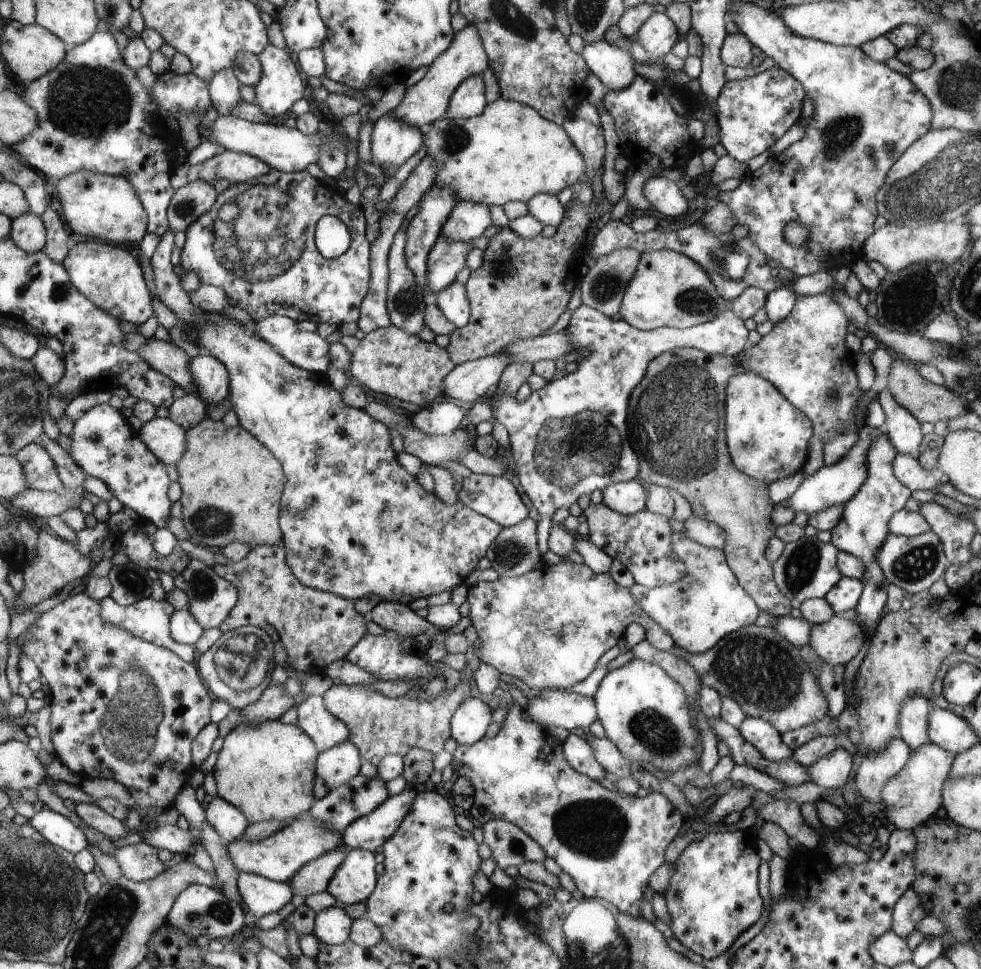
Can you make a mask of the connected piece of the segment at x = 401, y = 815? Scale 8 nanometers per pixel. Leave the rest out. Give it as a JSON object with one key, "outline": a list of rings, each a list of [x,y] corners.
{"outline":[[[407,786],[400,794],[390,795],[370,814],[351,822],[343,830],[343,842],[350,849],[379,852],[397,830],[401,820],[406,818],[417,792]]]}

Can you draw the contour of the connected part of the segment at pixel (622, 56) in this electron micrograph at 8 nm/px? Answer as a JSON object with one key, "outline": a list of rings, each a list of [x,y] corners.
{"outline":[[[604,38],[586,45],[582,54],[588,68],[610,91],[626,88],[637,75],[632,55]]]}

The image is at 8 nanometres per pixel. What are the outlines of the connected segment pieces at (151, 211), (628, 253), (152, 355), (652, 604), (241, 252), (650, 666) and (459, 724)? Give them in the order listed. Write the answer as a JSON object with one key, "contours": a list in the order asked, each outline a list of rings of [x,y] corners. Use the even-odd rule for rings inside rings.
{"contours":[[[[104,31],[96,32],[95,36],[84,44],[68,48],[66,57],[52,72],[25,86],[21,97],[39,115],[39,127],[35,128],[30,137],[23,138],[23,141],[18,141],[8,148],[14,151],[25,165],[48,178],[59,180],[69,174],[78,173],[79,170],[85,170],[128,179],[147,209],[147,232],[161,237],[168,230],[166,210],[169,209],[168,204],[171,204],[170,198],[174,198],[172,194],[175,194],[174,184],[170,184],[170,172],[174,166],[168,156],[170,144],[160,134],[169,132],[168,127],[163,127],[163,124],[156,120],[156,116],[161,116],[159,112],[166,111],[176,116],[181,110],[184,114],[197,114],[204,118],[206,110],[213,106],[209,85],[192,72],[178,75],[168,70],[156,75],[152,92],[148,92],[138,80],[134,69],[128,68],[122,62],[122,57],[118,52],[116,40]]],[[[633,248],[616,249],[603,257],[598,257],[581,279],[581,298],[584,305],[591,306],[602,314],[614,316],[621,309],[628,283],[635,277],[642,253]]],[[[152,336],[138,348],[137,353],[147,360],[156,372],[171,378],[180,388],[194,393],[189,364],[192,360],[172,341],[163,341]]],[[[682,531],[674,533],[674,551],[686,566],[682,580],[649,590],[637,586],[628,590],[647,615],[668,631],[676,645],[691,653],[703,653],[728,633],[752,625],[761,609],[728,566],[726,551],[705,547]]],[[[271,169],[270,173],[265,174],[258,180],[229,185],[222,193],[217,194],[216,200],[215,205],[204,216],[200,217],[185,230],[186,241],[181,248],[180,271],[195,272],[200,277],[202,285],[212,285],[222,288],[228,295],[231,306],[238,306],[238,308],[246,310],[252,316],[253,321],[259,321],[260,318],[267,317],[268,315],[282,315],[298,321],[301,325],[311,325],[312,327],[321,322],[334,324],[338,328],[342,324],[346,324],[346,322],[358,322],[361,317],[360,306],[362,306],[362,302],[370,290],[372,281],[370,242],[366,240],[366,218],[364,218],[362,208],[358,210],[358,205],[347,201],[343,192],[328,187],[324,181],[319,181],[312,177],[307,170],[296,171],[295,173],[283,173]],[[324,215],[340,216],[341,221],[348,227],[351,236],[348,250],[344,254],[331,259],[325,259],[315,245],[315,224]]],[[[632,659],[620,668],[607,672],[600,681],[595,696],[598,720],[608,737],[622,756],[632,763],[638,762],[656,774],[678,772],[680,768],[692,766],[702,754],[702,741],[690,717],[687,691],[659,664]]],[[[476,697],[467,698],[451,718],[451,737],[458,745],[473,745],[490,726],[492,710]]]]}

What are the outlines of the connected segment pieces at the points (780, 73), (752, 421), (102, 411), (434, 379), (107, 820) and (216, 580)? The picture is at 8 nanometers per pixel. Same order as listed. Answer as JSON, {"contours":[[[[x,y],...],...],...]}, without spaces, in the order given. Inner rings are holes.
{"contours":[[[[774,65],[772,68],[752,77],[740,80],[726,81],[713,106],[715,117],[719,126],[720,144],[727,150],[727,154],[741,163],[749,163],[780,140],[788,128],[792,128],[802,114],[802,98],[804,98],[802,83],[789,72]]],[[[746,371],[726,385],[725,441],[733,465],[760,482],[772,483],[802,471],[813,422],[768,379]]],[[[108,403],[85,412],[73,422],[69,455],[86,474],[102,480],[124,507],[135,510],[142,520],[153,522],[157,528],[165,527],[172,506],[166,494],[170,484],[166,466],[142,440],[138,440],[138,432],[134,438],[136,442],[132,442],[132,430],[124,417]]],[[[394,325],[366,333],[362,340],[342,335],[339,342],[351,356],[346,372],[351,381],[366,386],[376,394],[386,394],[390,398],[398,398],[420,407],[430,404],[434,398],[443,394],[443,382],[456,365],[446,348],[424,342]]],[[[77,803],[75,812],[88,827],[92,827],[111,839],[124,838],[130,834],[122,822],[104,812],[94,803]]],[[[191,559],[183,570],[188,597],[188,610],[204,630],[219,627],[236,606],[238,593],[227,580],[220,578],[213,567]]]]}

